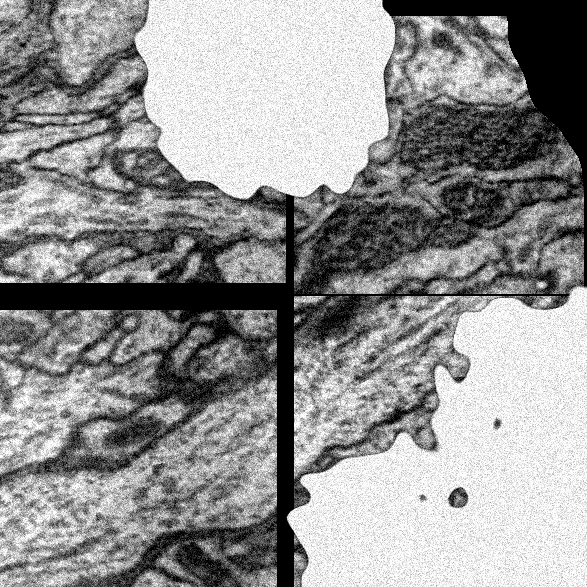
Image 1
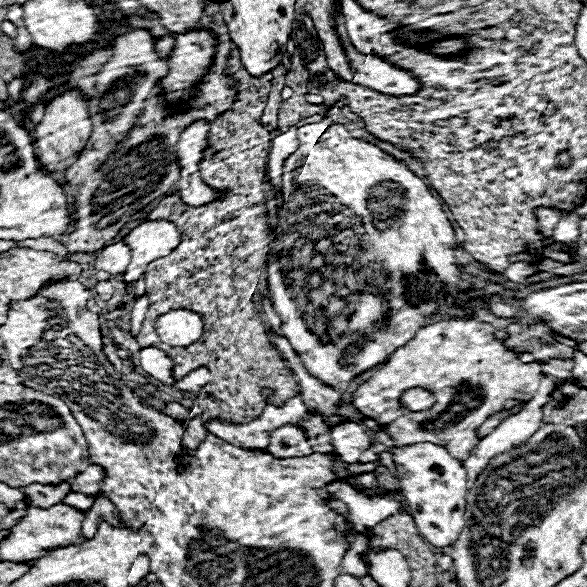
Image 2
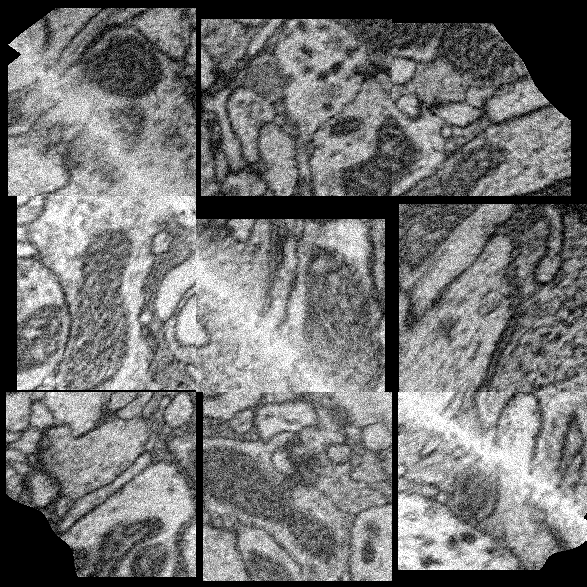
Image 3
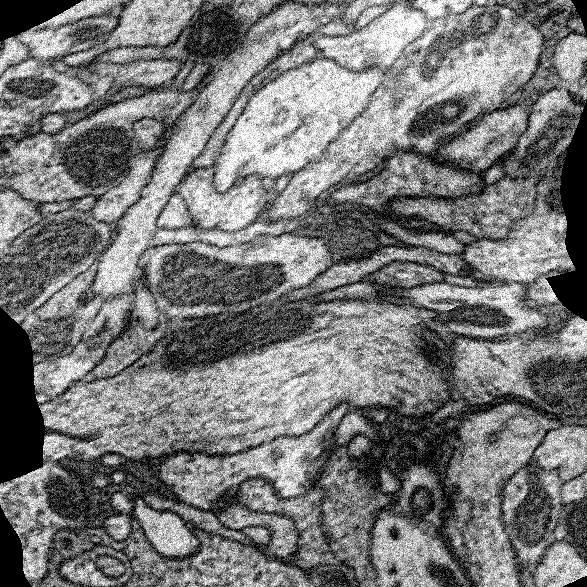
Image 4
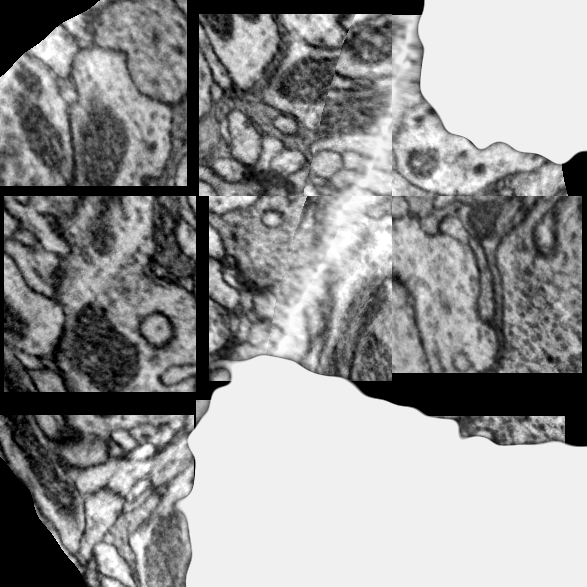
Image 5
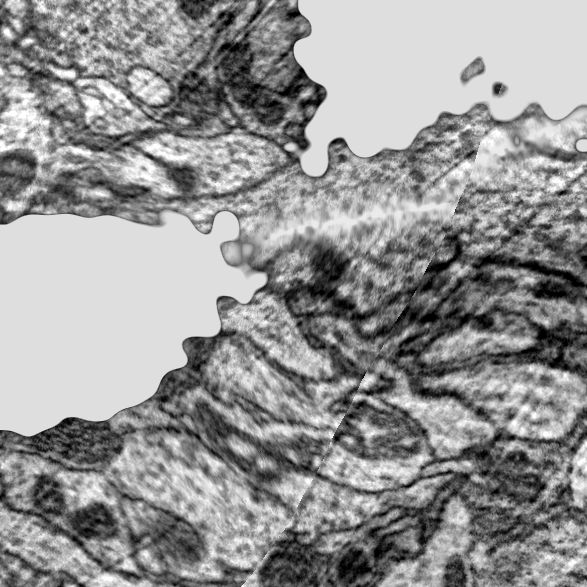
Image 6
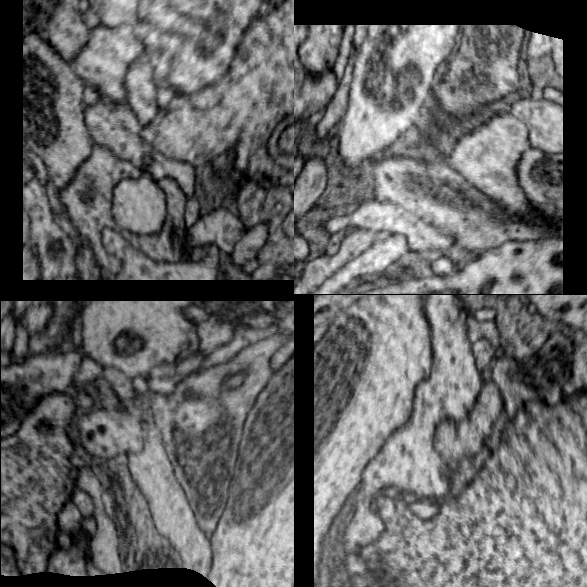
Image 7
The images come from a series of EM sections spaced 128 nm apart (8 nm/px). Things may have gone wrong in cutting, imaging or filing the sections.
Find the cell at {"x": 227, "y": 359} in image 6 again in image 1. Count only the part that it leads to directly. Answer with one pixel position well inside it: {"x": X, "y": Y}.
{"x": 6, "y": 200}

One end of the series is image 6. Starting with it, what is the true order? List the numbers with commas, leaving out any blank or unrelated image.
6, 1, 4, 7, 5, 3, 2

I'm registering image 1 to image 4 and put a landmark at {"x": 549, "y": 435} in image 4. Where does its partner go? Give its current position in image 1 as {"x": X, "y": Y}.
{"x": 149, "y": 575}

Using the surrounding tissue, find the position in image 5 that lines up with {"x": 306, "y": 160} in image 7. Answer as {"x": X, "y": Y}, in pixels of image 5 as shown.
{"x": 235, "y": 135}

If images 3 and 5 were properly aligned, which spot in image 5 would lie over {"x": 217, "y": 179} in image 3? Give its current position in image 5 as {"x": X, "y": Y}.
{"x": 229, "y": 337}

